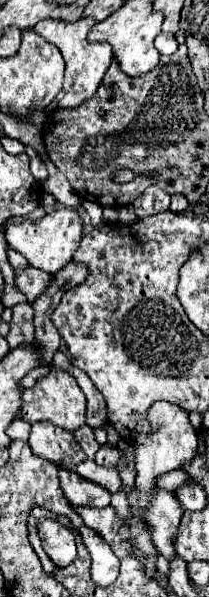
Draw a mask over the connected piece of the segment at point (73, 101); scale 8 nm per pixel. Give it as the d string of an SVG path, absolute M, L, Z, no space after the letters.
M81 17L77 21L41 19L33 27L37 35L41 35L45 41L59 47L59 51L63 53L63 59L67 63L63 89L59 91L59 95L49 105L49 111L53 111L57 107L77 107L77 103L83 103L85 99L89 99L89 95L93 95L93 91L97 91L97 87L99 87L99 83L101 83L101 79L103 79L111 59L113 59L113 51L111 51L109 43L89 43L87 33L93 25L95 25L93 17Z

